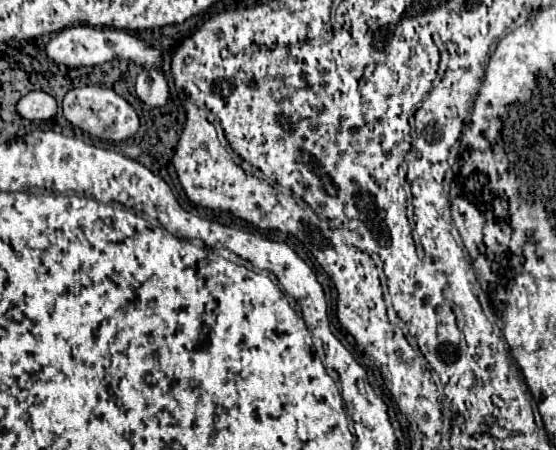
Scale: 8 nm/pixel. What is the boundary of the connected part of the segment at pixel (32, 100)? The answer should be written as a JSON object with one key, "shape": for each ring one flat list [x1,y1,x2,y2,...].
{"shape":[[30,91,18,101,18,113,30,121,46,121,56,115,56,99,44,91]]}

